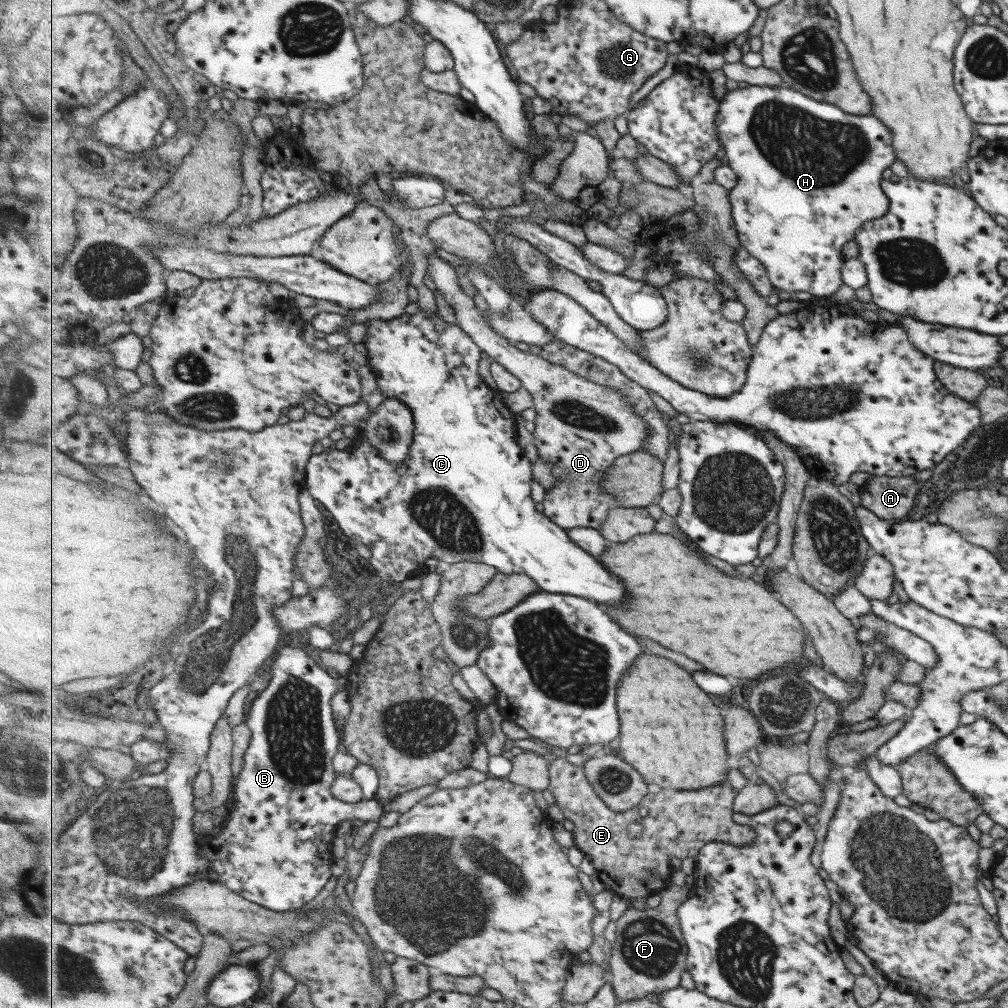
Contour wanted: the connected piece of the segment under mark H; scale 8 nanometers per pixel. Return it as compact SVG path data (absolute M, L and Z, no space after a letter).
M750 85L747 88L738 88L728 91L723 99L722 111L718 113L718 129L721 132L723 147L727 152L727 158L734 170L739 172L740 181L738 187L731 191L730 197L733 200L733 211L739 230L739 237L742 244L757 256L767 266L769 275L777 289L787 290L793 293L810 292L816 297L829 297L834 294L843 283L840 264L840 246L854 240L854 232L861 229L861 226L875 218L883 217L889 209L889 198L883 192L884 170L892 166L896 160L895 152L892 152L890 132L888 128L874 116L852 116L842 112L835 103L820 102L798 90L780 86L756 86Z

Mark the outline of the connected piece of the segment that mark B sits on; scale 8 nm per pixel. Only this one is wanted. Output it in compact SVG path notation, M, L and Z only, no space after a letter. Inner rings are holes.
M290 644L288 648L284 648L279 653L279 658L275 660L273 667L273 678L268 685L268 688L263 691L254 701L249 713L246 715L246 722L252 729L253 739L246 752L244 758L243 770L235 780L235 802L230 820L226 822L224 830L213 838L206 838L201 841L203 856L210 859L212 863L211 873L213 879L217 882L224 883L228 888L241 894L244 898L252 902L261 904L266 908L275 911L294 911L298 908L304 908L306 904L310 904L314 898L318 898L328 882L334 882L334 864L336 864L336 856L333 851L335 840L338 837L337 828L341 822L345 820L354 820L358 818L364 821L375 820L379 821L384 816L385 806L377 799L365 800L361 803L348 803L342 801L333 793L334 783L337 781L339 774L334 768L334 758L340 750L343 736L340 735L340 730L336 726L335 710L332 710L332 702L336 694L348 689L350 684L350 677L342 676L341 678L334 678L328 670L324 670L302 645Z

